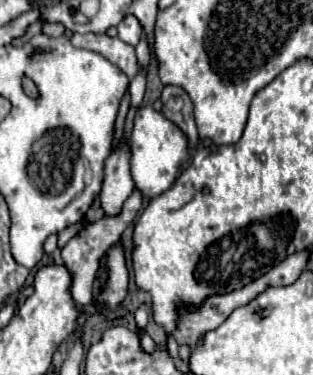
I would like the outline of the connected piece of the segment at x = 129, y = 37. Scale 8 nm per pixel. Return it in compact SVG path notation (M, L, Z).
M126 16L118 24L118 38L124 40L126 44L138 44L140 36L142 36L142 26L136 16Z

